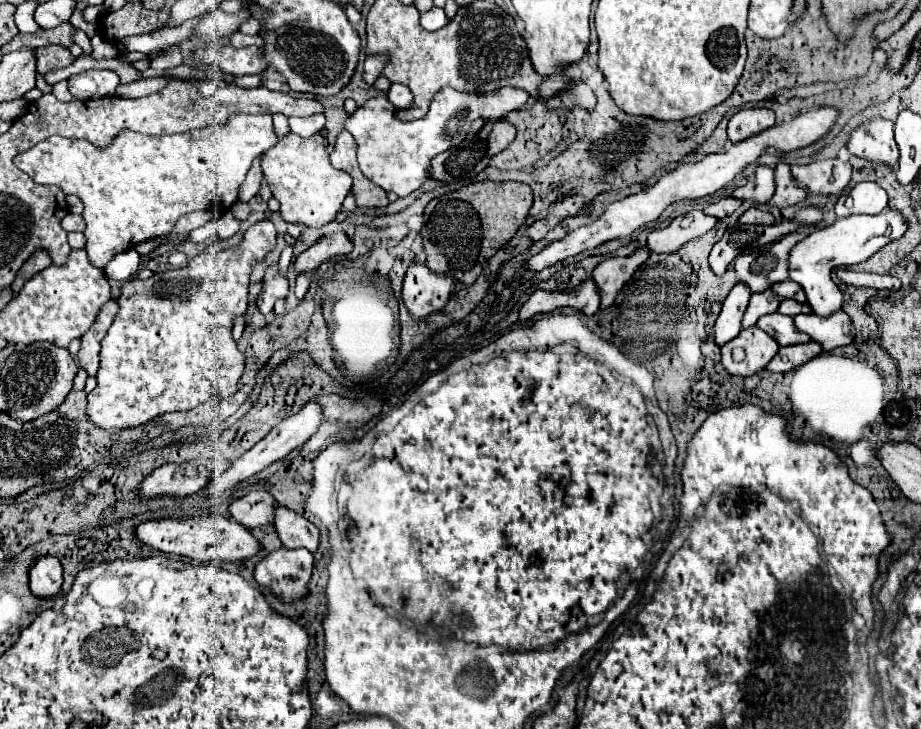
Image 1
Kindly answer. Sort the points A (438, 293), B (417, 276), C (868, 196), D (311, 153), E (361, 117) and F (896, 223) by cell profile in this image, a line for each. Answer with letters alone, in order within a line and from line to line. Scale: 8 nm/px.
A B
C
D
E
F

